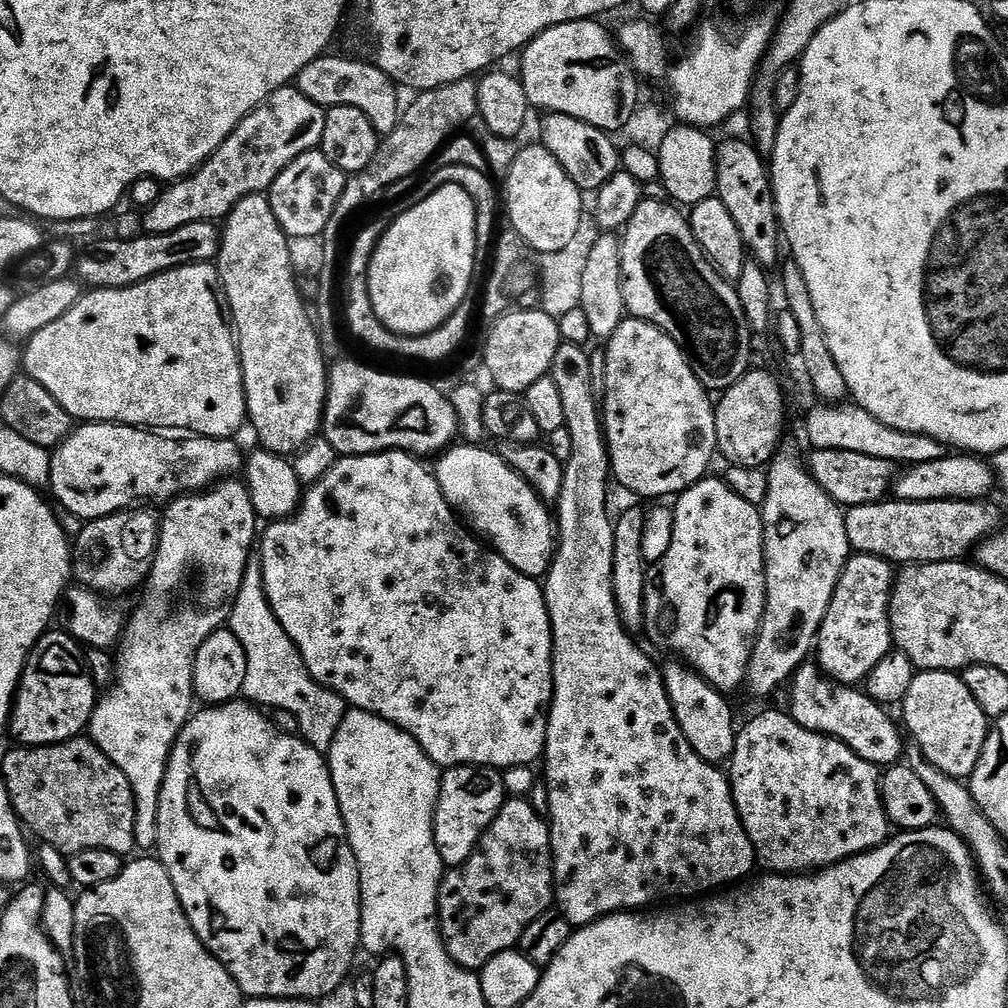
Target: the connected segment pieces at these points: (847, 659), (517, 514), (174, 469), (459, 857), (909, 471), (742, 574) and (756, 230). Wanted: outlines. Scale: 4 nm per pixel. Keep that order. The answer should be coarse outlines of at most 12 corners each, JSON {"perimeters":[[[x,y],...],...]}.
{"perimeters":[[[852,554],[816,637],[859,685],[893,651],[893,565]],[[467,442],[436,481],[514,570],[547,576],[549,505],[499,451]],[[84,422],[55,449],[59,507],[97,520],[237,475],[235,439]],[[497,769],[441,775],[434,838],[445,869],[471,858],[505,799]],[[976,454],[905,467],[891,495],[906,502],[984,500],[993,465]],[[723,479],[674,500],[643,631],[712,687],[745,683],[764,521]],[[745,140],[717,147],[716,195],[751,259],[782,260],[765,157]]]}

